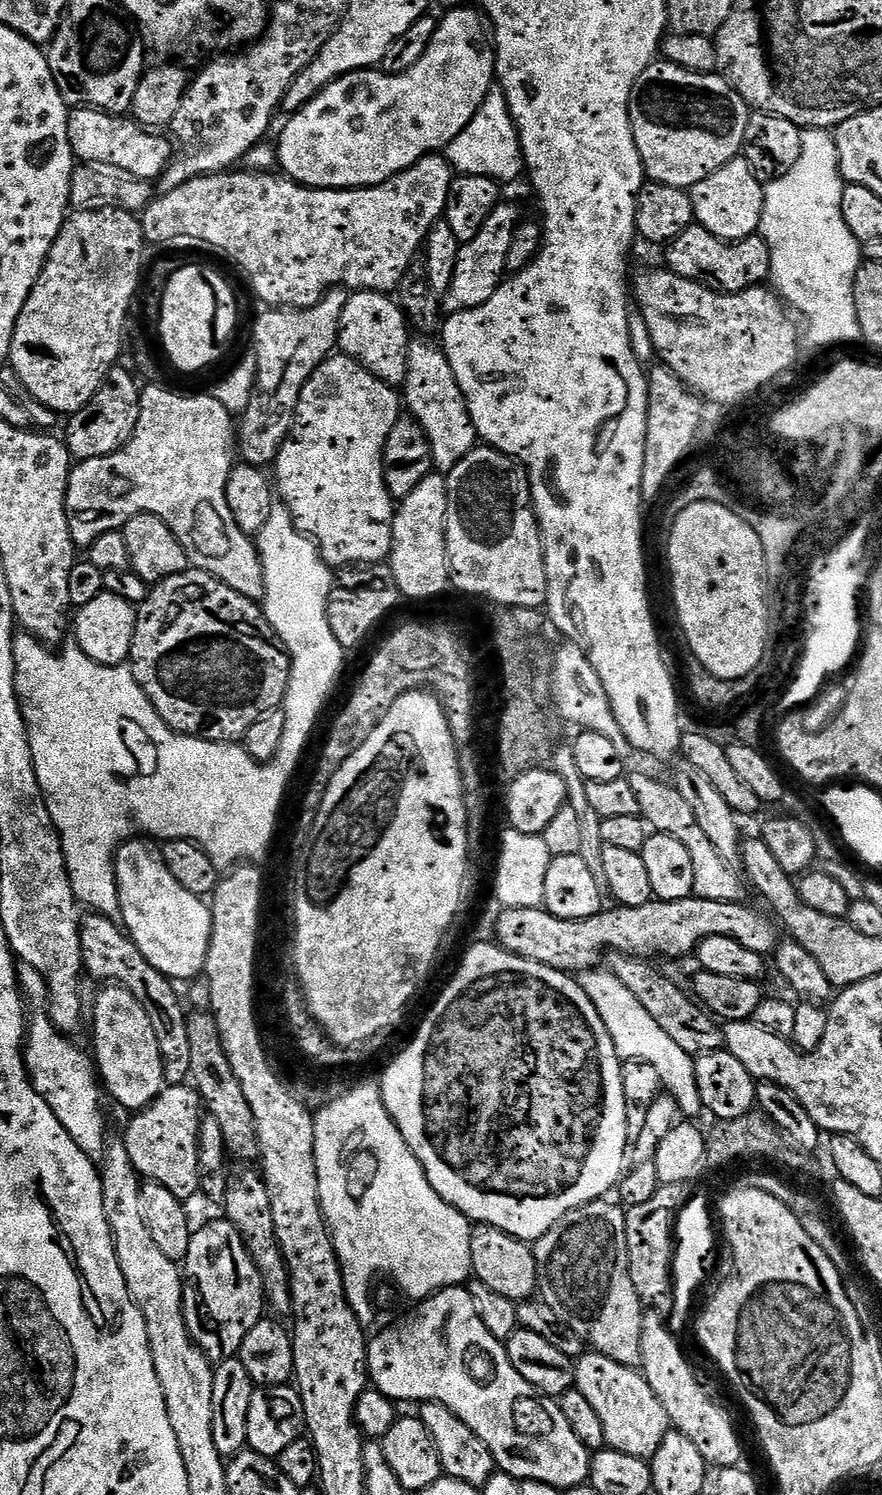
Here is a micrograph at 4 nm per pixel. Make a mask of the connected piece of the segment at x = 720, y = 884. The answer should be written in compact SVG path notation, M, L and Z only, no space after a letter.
M644 772L631 773L627 777L630 786L634 789L634 794L638 797L638 806L640 807L640 815L655 831L665 832L674 838L678 838L678 842L682 842L682 846L686 846L686 850L690 850L690 859L694 865L694 893L699 899L713 900L714 902L737 902L740 896L740 880L736 877L737 869L733 865L727 864L722 858L722 854L718 854L718 850L714 850L714 846L710 843L710 838L706 838L706 830L702 830L702 826L698 826L698 818L694 818L694 810L690 810L690 805L682 798L682 794L678 794L678 790L670 782L659 780L656 776L647 776Z

